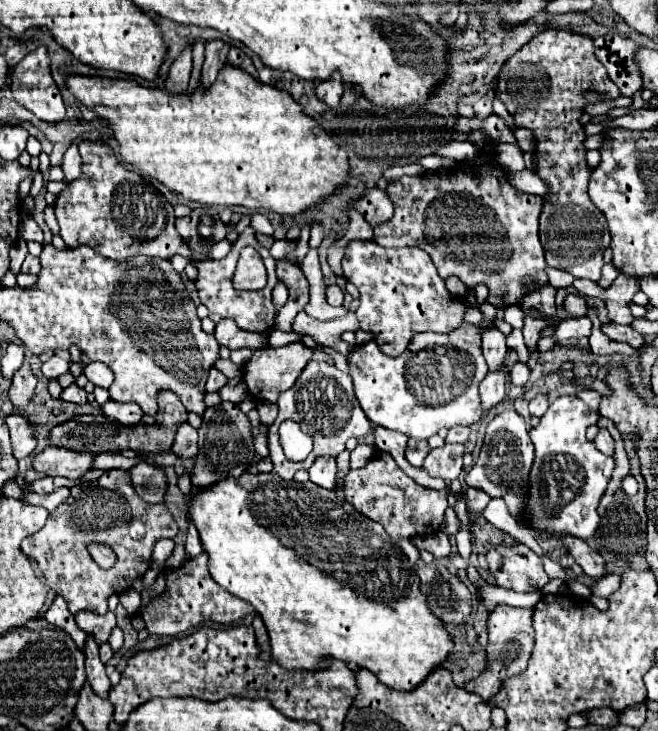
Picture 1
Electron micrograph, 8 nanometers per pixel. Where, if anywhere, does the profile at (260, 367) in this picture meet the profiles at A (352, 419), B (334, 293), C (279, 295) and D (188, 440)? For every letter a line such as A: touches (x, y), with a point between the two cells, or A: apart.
A: touches (293, 382)
B: apart
C: apart
D: apart

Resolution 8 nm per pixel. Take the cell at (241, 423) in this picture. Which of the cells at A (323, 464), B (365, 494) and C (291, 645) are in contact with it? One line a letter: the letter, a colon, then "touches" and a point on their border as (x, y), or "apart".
A: apart
B: apart
C: touches (221, 479)

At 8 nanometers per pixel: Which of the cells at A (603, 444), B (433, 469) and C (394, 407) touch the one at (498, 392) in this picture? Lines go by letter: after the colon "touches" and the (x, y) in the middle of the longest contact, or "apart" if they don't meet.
A: apart
B: apart
C: touches (478, 393)

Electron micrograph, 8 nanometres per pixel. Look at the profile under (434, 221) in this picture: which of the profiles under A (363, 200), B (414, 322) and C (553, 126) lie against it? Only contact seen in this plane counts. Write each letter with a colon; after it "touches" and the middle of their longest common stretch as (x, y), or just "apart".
A: touches (392, 206)
B: touches (413, 246)
C: touches (539, 234)

